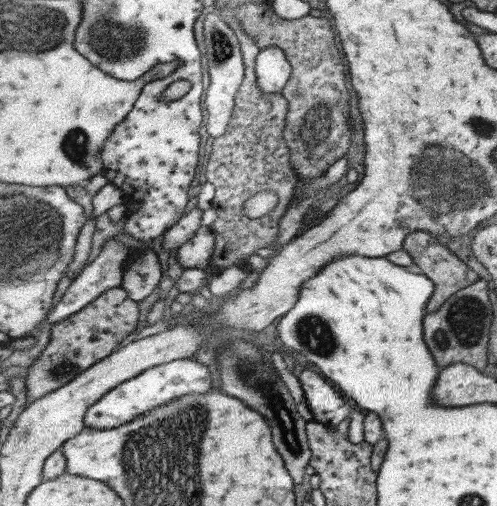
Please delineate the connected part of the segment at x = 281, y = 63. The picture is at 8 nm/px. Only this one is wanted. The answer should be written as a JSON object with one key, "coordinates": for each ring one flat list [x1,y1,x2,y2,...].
{"coordinates":[[264,48,256,58,258,87,263,92,283,92,292,77,292,66,282,48]]}

